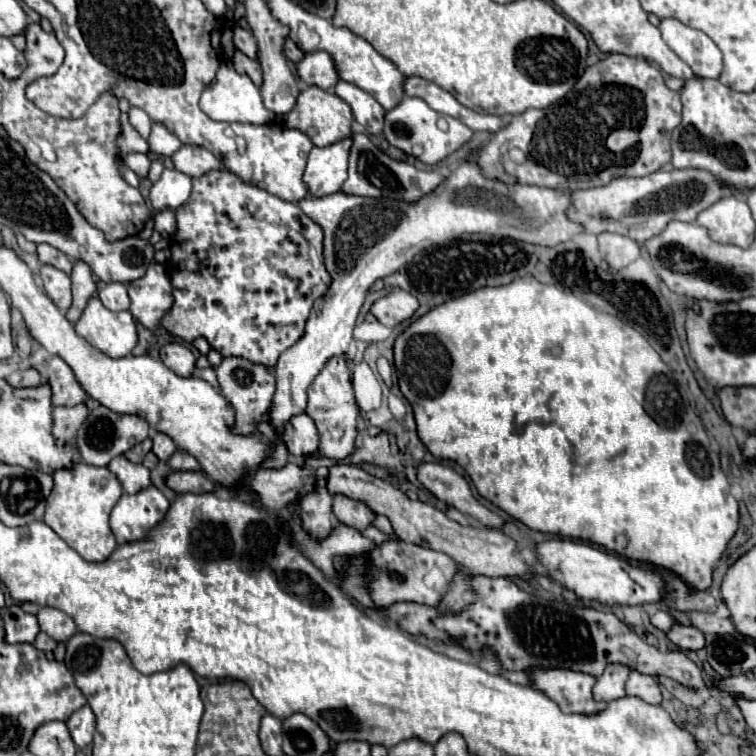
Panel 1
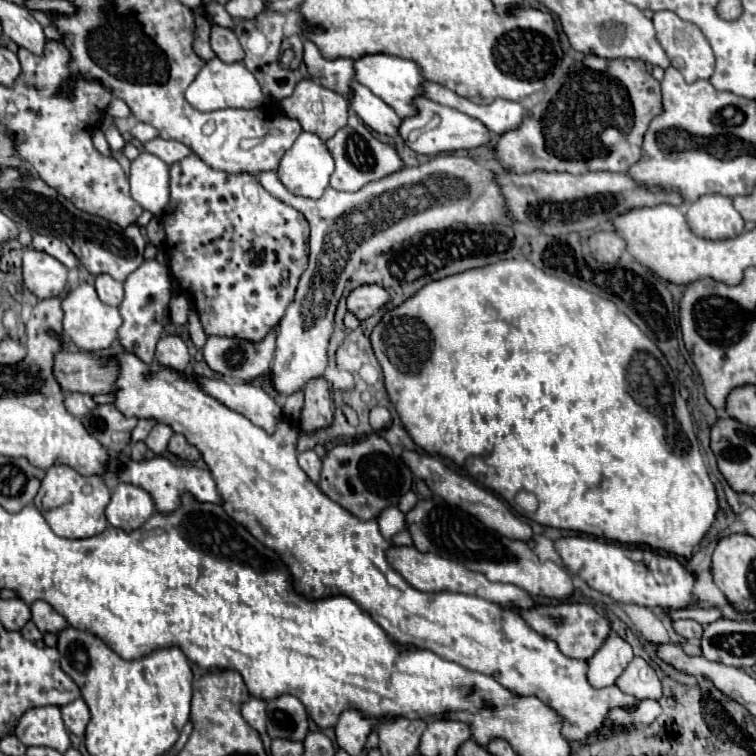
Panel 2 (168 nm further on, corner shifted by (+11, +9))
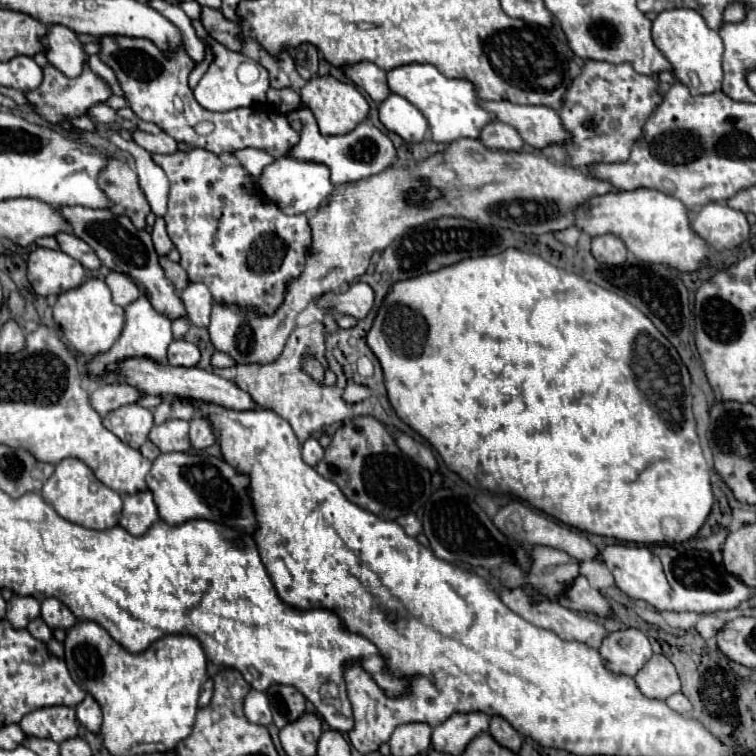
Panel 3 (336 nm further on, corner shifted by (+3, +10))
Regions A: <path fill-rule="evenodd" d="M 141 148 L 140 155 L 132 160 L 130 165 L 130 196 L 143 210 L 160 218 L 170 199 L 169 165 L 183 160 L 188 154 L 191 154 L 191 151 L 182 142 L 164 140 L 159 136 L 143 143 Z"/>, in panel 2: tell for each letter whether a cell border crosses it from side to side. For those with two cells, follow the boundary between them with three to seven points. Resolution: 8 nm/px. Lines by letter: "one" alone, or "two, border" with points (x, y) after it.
A: two, border (141, 149), (157, 155), (169, 164)

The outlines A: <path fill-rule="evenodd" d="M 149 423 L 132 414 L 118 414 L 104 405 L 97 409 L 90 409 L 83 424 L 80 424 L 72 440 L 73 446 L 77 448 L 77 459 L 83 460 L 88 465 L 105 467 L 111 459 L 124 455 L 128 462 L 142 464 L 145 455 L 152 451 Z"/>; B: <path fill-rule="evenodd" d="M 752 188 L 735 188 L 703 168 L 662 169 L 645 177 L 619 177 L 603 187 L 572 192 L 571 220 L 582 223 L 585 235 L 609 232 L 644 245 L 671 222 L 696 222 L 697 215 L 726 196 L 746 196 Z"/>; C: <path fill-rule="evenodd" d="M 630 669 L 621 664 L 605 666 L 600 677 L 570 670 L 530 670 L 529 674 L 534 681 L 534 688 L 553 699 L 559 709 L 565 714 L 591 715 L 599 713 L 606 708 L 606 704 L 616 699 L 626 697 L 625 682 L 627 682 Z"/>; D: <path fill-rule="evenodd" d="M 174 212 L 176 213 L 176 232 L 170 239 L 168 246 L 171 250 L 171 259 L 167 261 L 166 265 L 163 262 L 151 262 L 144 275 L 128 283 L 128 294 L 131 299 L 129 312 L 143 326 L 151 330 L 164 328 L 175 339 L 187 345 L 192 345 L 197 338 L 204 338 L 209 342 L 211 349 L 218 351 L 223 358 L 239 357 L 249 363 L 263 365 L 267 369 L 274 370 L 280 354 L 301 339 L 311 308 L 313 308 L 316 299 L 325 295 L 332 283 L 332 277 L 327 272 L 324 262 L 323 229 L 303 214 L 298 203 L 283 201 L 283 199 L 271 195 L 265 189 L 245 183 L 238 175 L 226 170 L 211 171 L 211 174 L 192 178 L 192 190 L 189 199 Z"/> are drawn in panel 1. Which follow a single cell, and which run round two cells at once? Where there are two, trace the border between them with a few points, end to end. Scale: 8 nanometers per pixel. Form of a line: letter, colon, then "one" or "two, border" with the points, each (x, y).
A: two, border (149, 438), (135, 444), (123, 454)
B: one
C: two, border (596, 678), (592, 686), (591, 695), (596, 700), (606, 703)
D: two, border (166, 264), (167, 278), (171, 290), (171, 303), (160, 319), (160, 326)

